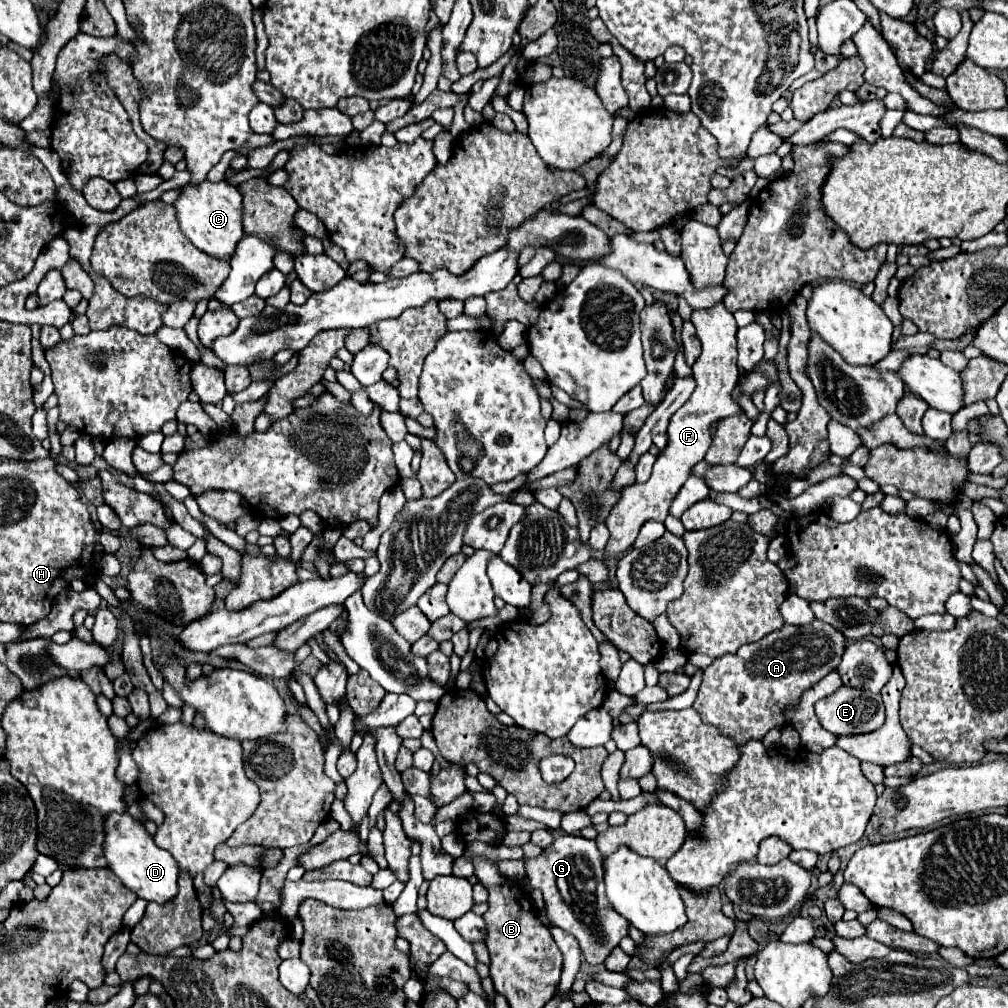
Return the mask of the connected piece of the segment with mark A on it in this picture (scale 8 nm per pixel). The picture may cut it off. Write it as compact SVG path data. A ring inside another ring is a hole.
M822 620L800 628L782 626L782 630L766 634L760 642L742 646L736 654L716 658L704 670L694 710L738 746L752 738L764 740L772 728L788 724L784 712L798 706L804 690L838 668L844 642L842 632Z

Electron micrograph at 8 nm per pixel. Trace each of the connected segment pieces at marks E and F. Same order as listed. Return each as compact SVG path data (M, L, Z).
M842 686L834 694L818 700L816 702L816 716L818 716L820 724L836 736L874 732L884 724L884 718L886 718L880 694L872 694L872 692L858 690L858 688L848 688L848 686Z
M716 304L712 310L694 312L692 324L696 326L696 336L702 342L702 354L696 360L696 364L692 366L692 372L696 378L696 390L692 392L688 402L684 402L684 406L676 410L676 414L672 414L668 430L666 430L668 444L658 454L650 480L644 484L624 488L620 502L612 508L606 520L606 526L610 530L610 540L604 548L606 556L620 558L634 544L638 530L642 528L644 522L648 520L664 522L666 520L670 512L670 504L676 498L678 490L690 478L692 468L704 460L704 454L712 444L712 434L710 434L712 424L720 422L722 418L734 416L736 412L742 410L730 398L732 384L736 384L740 378L738 366L736 366L736 330L738 326L736 326L734 316L724 308L724 304Z

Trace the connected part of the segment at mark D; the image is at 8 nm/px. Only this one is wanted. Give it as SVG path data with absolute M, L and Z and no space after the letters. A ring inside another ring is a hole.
M128 812L110 814L104 822L106 840L104 840L104 856L110 864L110 870L122 880L126 888L136 892L138 898L146 902L166 904L178 894L178 866L170 852L158 848L146 828L136 822Z

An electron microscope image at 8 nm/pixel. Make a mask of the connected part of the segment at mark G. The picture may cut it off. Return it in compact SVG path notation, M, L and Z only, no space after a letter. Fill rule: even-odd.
M562 834L538 858L524 860L524 864L530 886L540 888L544 894L550 922L574 934L582 948L584 960L592 966L600 966L620 944L620 940L628 936L630 924L620 914L616 914L616 910L612 910L612 904L606 898L604 866L602 856L596 850L596 842L582 836Z

